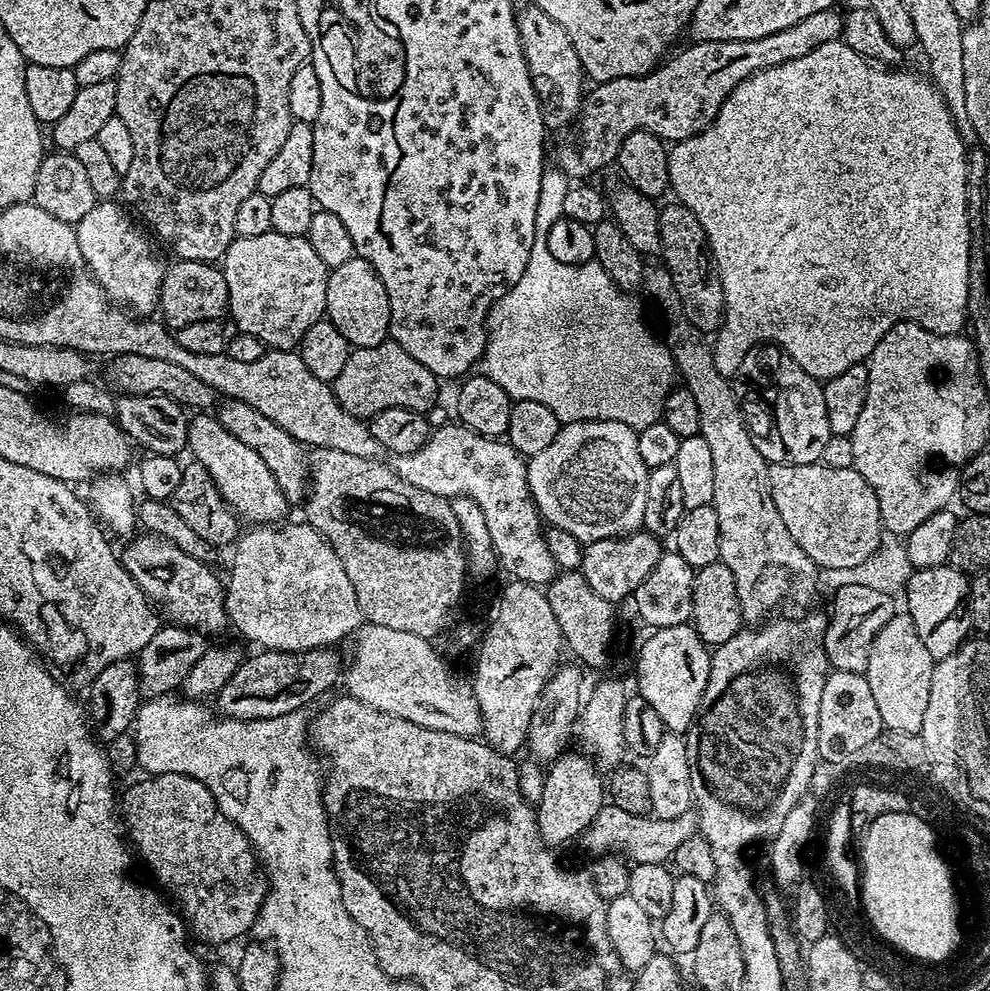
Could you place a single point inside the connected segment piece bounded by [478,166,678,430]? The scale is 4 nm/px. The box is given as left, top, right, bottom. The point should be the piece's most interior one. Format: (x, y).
(566, 335)

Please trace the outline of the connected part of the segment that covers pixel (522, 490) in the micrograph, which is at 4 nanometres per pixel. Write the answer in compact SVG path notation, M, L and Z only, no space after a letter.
M459 422L444 424L441 428L433 427L427 442L418 450L392 456L390 466L398 478L418 486L418 490L449 498L474 498L486 518L496 563L509 572L511 579L547 586L558 574L554 558L550 558L550 546L546 546L545 525L528 485L525 457L515 452L507 439L483 436Z

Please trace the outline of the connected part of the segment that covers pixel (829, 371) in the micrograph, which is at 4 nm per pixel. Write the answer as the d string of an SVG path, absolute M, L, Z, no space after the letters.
M842 42L823 44L814 50L810 50L810 54L802 54L802 58L794 58L790 62L782 62L782 66L766 68L764 71L756 72L750 78L746 78L729 94L726 102L722 102L720 112L710 126L706 126L702 131L690 138L675 141L668 148L668 186L671 195L676 195L673 197L679 203L684 204L686 210L690 210L690 214L694 214L694 218L698 218L698 222L702 222L702 230L708 239L708 251L712 253L712 262L715 264L716 273L722 282L724 322L715 333L714 339L716 339L716 344L714 340L714 343L711 345L714 366L718 366L718 374L729 378L735 377L742 358L746 358L749 350L761 342L767 342L781 348L790 358L794 358L794 362L798 362L798 366L802 366L802 370L806 370L806 374L810 374L816 380L823 382L834 378L834 374L842 374L842 370L850 370L850 366L865 363L871 357L874 346L878 346L881 338L895 324L901 324L903 320L909 320L911 324L917 324L934 334L942 334L943 336L960 334L965 331L966 321L968 320L970 258L972 257L974 247L972 224L968 221L970 213L968 211L968 152L966 151L966 141L961 138L958 126L955 120L952 119L942 94L932 85L932 81L928 79L927 75L920 73L919 76L916 72L896 71L900 70L889 70L884 66L877 67L875 63L864 60L858 54L854 54L854 50L850 50L850 46L846 46Z

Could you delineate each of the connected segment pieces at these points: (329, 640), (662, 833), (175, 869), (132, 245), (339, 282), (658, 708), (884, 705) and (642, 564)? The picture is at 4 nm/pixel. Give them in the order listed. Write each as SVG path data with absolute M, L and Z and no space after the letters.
M307 522L286 525L254 526L237 539L228 580L226 576L229 623L267 651L297 653L331 647L342 638L351 637L364 622L354 586L328 540L316 528Z
M608 802L582 833L582 840L588 843L589 850L593 852L591 855L596 858L619 854L633 865L668 864L673 859L676 848L694 836L697 830L698 817L695 811L682 814L682 818L657 820L648 814L635 816L619 808L617 804Z
M158 774L144 779L148 780L132 784L122 792L118 812L135 855L136 852L140 855L141 862L157 880L155 883L170 897L183 916L189 933L208 944L228 944L247 932L251 933L269 887L267 875L262 874L262 865L246 833L222 814L214 794L210 794L198 778L186 774Z
M108 198L101 199L90 210L90 214L74 225L78 247L109 301L125 310L134 310L137 317L144 318L157 311L165 265L160 264L156 257L152 249L153 241L136 229L137 221L119 203L112 203L116 202Z
M353 258L329 271L324 310L326 319L338 326L338 334L342 334L352 348L378 346L389 339L390 298L386 298L386 286L382 286L382 278L370 266L370 262Z
M691 623L682 626L655 629L644 640L640 653L636 656L635 691L662 718L665 729L669 732L684 734L691 729L696 711L700 708L706 682L710 678L712 652L709 645L702 642Z
M897 614L878 630L874 646L870 646L870 662L866 673L870 682L870 691L878 705L878 714L882 714L884 727L902 735L917 735L922 730L922 718L930 702L930 678L934 661L931 654L922 646L914 622L906 614Z
M643 530L632 532L628 536L602 538L584 545L579 572L590 582L590 590L598 594L598 598L606 598L613 606L619 600L631 597L642 586L646 574L654 570L658 558L662 555L661 541Z

